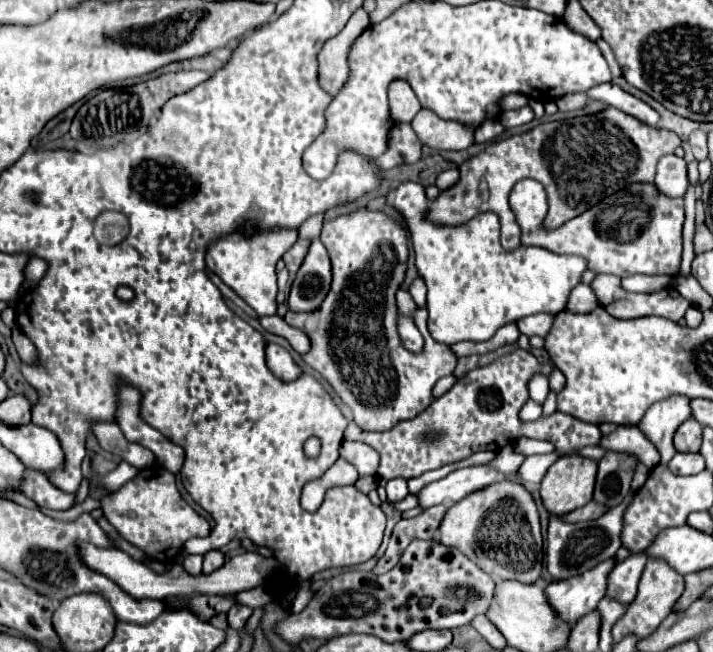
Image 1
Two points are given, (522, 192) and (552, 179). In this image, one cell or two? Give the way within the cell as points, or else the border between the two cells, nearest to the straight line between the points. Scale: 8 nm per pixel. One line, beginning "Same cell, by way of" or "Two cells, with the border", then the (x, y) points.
Two cells, with the border (517, 219), (512, 212), (509, 195), (518, 182), (528, 178), (538, 181), (545, 187), (549, 203), (548, 211)

